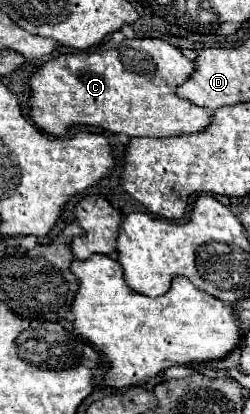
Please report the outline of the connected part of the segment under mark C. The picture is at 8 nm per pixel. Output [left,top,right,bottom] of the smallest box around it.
[29,39,211,137]

